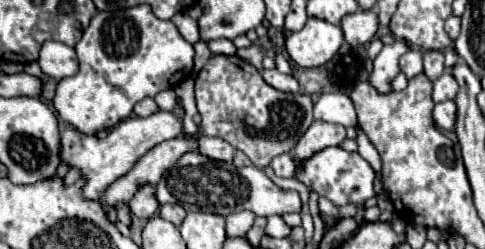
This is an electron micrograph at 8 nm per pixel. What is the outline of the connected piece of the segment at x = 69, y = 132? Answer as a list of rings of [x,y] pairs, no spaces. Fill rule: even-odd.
[[[156,111],[148,117],[128,117],[114,129],[110,129],[108,137],[104,139],[96,135],[84,135],[72,125],[62,125],[60,133],[62,133],[62,161],[68,163],[70,167],[82,169],[82,175],[88,181],[88,185],[84,187],[84,195],[104,205],[102,195],[116,179],[124,177],[158,143],[174,139],[182,133],[182,119],[170,111]]]

